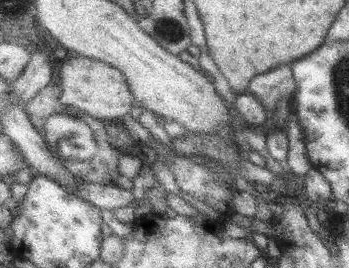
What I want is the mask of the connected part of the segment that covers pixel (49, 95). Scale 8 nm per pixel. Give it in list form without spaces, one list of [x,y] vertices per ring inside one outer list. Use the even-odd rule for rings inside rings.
[[[61,83],[51,84],[39,91],[33,100],[26,105],[27,114],[33,121],[40,133],[45,134],[46,124],[51,115],[63,112],[64,105],[61,102],[62,86]]]

